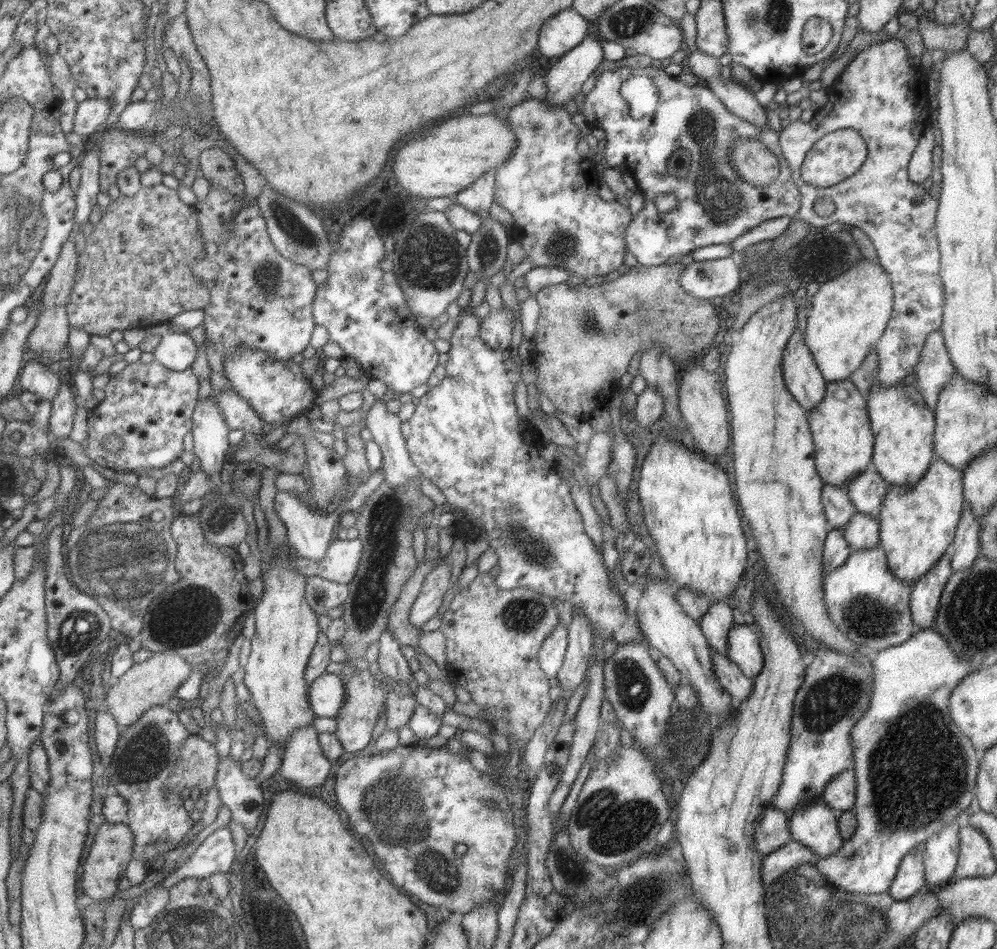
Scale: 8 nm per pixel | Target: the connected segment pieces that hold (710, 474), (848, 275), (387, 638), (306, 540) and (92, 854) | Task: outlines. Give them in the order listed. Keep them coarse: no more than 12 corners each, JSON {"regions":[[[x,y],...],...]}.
{"regions":[[[659,430],[638,499],[666,577],[727,600],[745,566],[727,474]],[[863,257],[818,288],[804,342],[845,380],[883,335],[892,286]],[[387,629],[378,638],[374,671],[407,683],[409,667]],[[277,491],[274,511],[299,556],[318,561],[336,516]],[[126,824],[97,827],[81,890],[94,902],[112,900],[132,859]]]}

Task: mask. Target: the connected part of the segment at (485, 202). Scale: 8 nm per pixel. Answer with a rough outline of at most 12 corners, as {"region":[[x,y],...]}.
{"region":[[488,170],[453,198],[476,214],[493,204],[494,173]]}

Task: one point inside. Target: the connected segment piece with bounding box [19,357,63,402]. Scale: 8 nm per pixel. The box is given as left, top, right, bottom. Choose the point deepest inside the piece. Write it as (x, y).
(36, 377)

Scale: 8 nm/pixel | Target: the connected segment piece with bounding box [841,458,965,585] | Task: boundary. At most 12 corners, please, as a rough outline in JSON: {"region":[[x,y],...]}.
{"region":[[933,458],[912,486],[889,485],[878,520],[855,513],[851,549],[883,548],[915,584],[951,549],[962,471]]}

